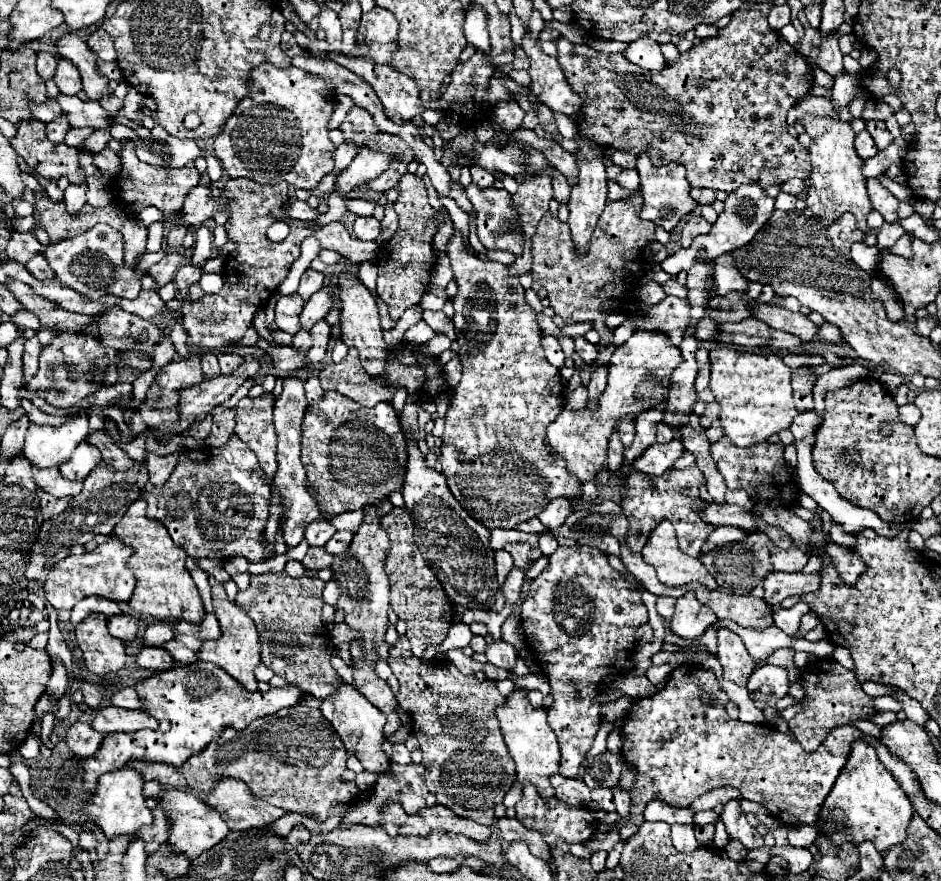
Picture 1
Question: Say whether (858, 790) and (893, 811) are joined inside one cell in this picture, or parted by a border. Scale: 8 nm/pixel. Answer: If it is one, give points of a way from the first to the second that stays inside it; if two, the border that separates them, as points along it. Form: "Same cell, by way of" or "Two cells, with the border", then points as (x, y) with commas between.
Same cell, by way of (873, 803)

